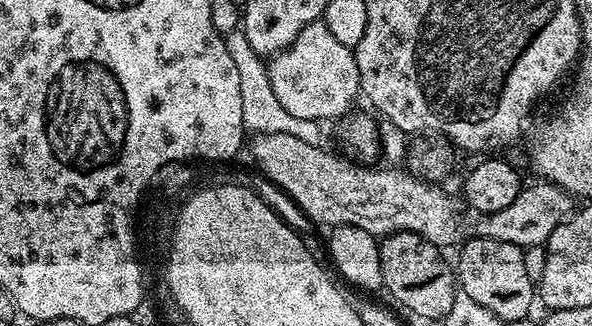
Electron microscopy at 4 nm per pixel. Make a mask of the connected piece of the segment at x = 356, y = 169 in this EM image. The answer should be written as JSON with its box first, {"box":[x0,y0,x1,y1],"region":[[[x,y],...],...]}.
{"box":[248,132,576,250],"region":[[[263,132],[255,135],[253,139],[251,144],[249,141],[248,152],[250,148],[255,162],[258,163],[257,171],[270,179],[283,192],[288,193],[303,214],[318,226],[322,224],[360,226],[360,230],[368,230],[368,234],[379,238],[390,236],[394,232],[412,231],[441,250],[448,249],[449,244],[458,246],[471,238],[480,236],[496,242],[512,242],[512,246],[531,250],[530,248],[541,249],[552,234],[552,230],[556,230],[556,226],[560,226],[562,221],[576,208],[575,197],[565,192],[560,186],[549,182],[534,182],[538,184],[528,185],[527,183],[516,194],[516,198],[502,210],[478,212],[463,203],[461,199],[453,200],[437,183],[425,182],[406,170],[401,172],[398,169],[401,167],[398,166],[386,166],[390,168],[359,166],[357,163],[344,159],[341,155],[338,157],[325,152],[318,144],[309,144],[298,137],[293,137],[292,134]]]}

